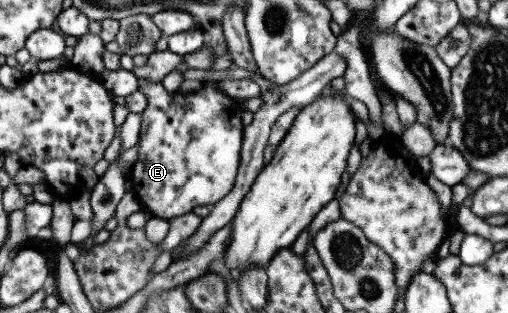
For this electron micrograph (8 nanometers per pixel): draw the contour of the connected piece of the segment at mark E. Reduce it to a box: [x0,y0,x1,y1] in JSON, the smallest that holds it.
[127,77,244,220]

